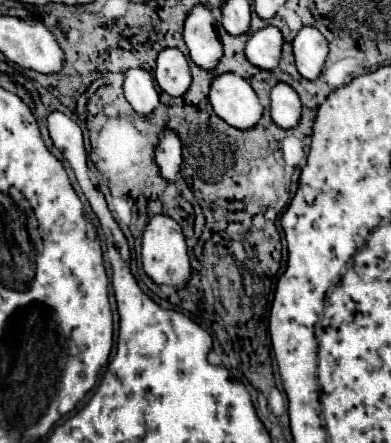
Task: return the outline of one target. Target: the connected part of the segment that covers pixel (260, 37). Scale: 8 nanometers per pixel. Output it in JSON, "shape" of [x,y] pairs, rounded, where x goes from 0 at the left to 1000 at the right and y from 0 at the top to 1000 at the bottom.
{"shape":[[[678,59],[637,81],[627,104],[627,126],[657,153],[698,158],[708,153],[719,131],[719,99],[724,99],[724,81],[714,63]]]}

